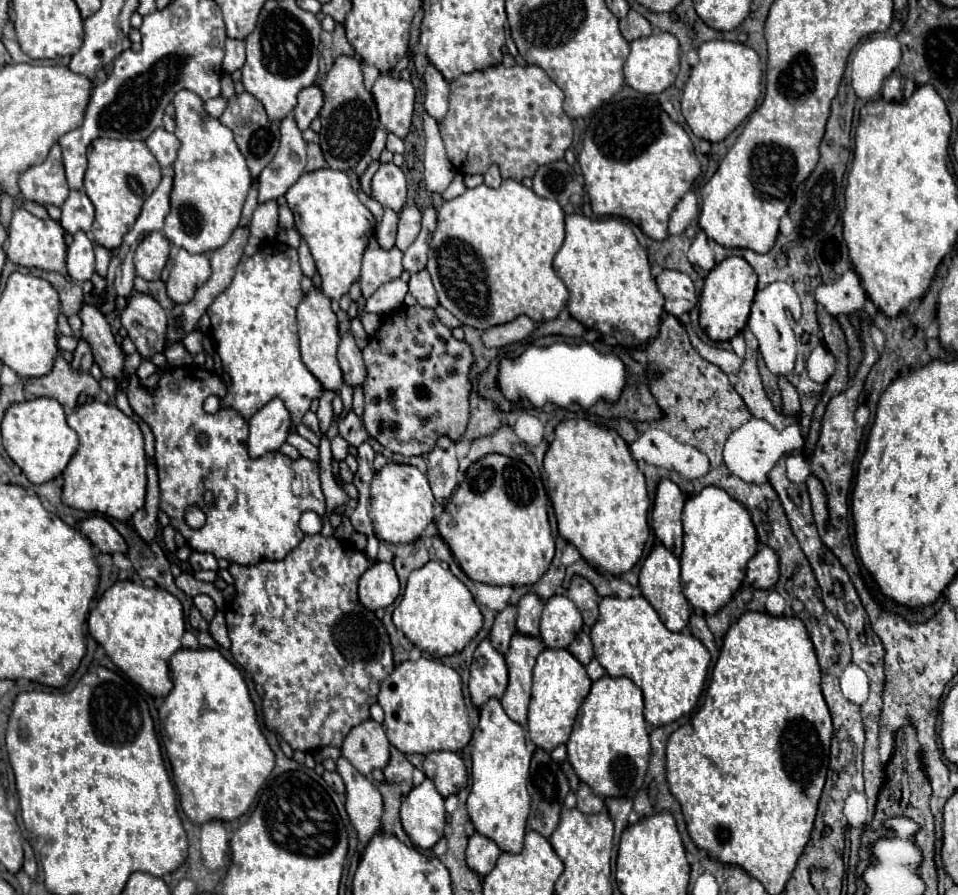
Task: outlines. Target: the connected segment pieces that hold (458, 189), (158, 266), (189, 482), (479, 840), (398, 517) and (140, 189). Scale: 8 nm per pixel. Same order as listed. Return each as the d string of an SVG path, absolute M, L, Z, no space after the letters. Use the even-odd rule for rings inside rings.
M458 173L454 177L454 181L448 185L448 189L442 193L442 197L448 201L448 199L454 199L454 197L462 195L464 191L466 191L466 187L464 187L464 181L462 181L462 173Z
M150 233L148 237L144 237L134 257L136 275L146 281L160 279L160 273L168 261L168 253L170 253L170 241L162 233Z
M172 367L166 369L160 375L160 381L154 389L146 389L136 375L130 375L128 381L128 401L130 407L138 417L142 417L148 427L152 429L156 437L156 467L160 477L160 509L170 517L170 523L176 531L180 531L188 545L194 551L208 551L214 557L222 557L230 563L240 565L254 565L260 561L278 561L284 559L304 537L302 529L298 527L298 521L304 511L314 511L316 515L324 515L324 495L320 489L318 479L318 463L312 463L304 457L298 461L292 461L290 457L278 453L266 453L258 459L252 459L246 449L248 439L248 423L234 411L234 409L222 409L214 415L208 415L202 409L202 403L208 395L216 395L220 398L226 395L227 385L222 383L218 375L212 375L212 371L206 369L182 369ZM170 383L176 383L178 389L170 391ZM198 433L208 435L208 445L200 447L196 441ZM204 491L212 491L214 505L206 505ZM188 505L198 505L206 513L206 523L202 529L194 531L184 521L184 511Z
M474 833L466 847L466 863L476 875L486 877L494 869L500 853L502 851L494 841L482 837L480 833Z
M384 465L372 481L370 517L378 539L384 539L390 545L416 541L424 533L424 529L434 521L434 497L426 475L412 465Z
M96 139L88 151L88 169L84 175L84 191L90 197L96 219L92 225L92 239L106 247L118 249L122 245L122 237L130 231L144 199L152 195L152 191L160 183L160 165L156 157L148 151L144 141L130 139Z

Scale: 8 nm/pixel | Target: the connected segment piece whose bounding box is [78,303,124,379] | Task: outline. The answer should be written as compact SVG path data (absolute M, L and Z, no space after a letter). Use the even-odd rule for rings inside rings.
M84 303L78 315L82 319L80 337L92 347L94 361L98 363L102 375L108 379L118 379L118 363L124 363L124 351L114 341L108 321L90 303Z

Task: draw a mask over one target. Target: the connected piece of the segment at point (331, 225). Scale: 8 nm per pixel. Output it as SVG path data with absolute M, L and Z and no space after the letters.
M334 169L304 173L288 189L286 199L296 217L296 227L306 239L316 269L322 275L322 293L330 299L340 299L360 277L360 263L374 227L374 215L356 197L348 175Z

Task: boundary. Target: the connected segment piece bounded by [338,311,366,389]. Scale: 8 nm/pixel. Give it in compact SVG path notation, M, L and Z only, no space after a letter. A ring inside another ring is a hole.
M338 311L338 321L340 321L340 333L342 333L342 341L338 347L338 363L344 373L344 385L350 385L352 389L356 389L358 385L364 383L364 377L366 377L362 351L356 347L352 335L348 333L348 315L344 311Z

